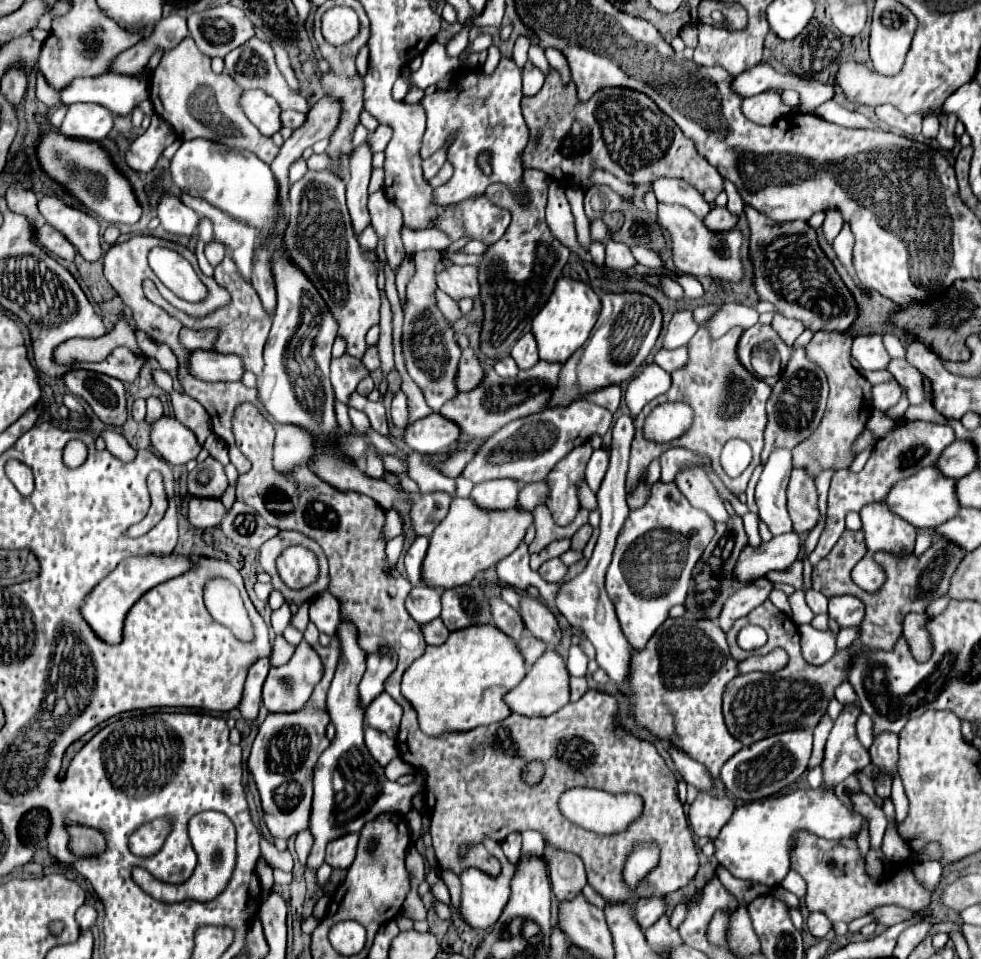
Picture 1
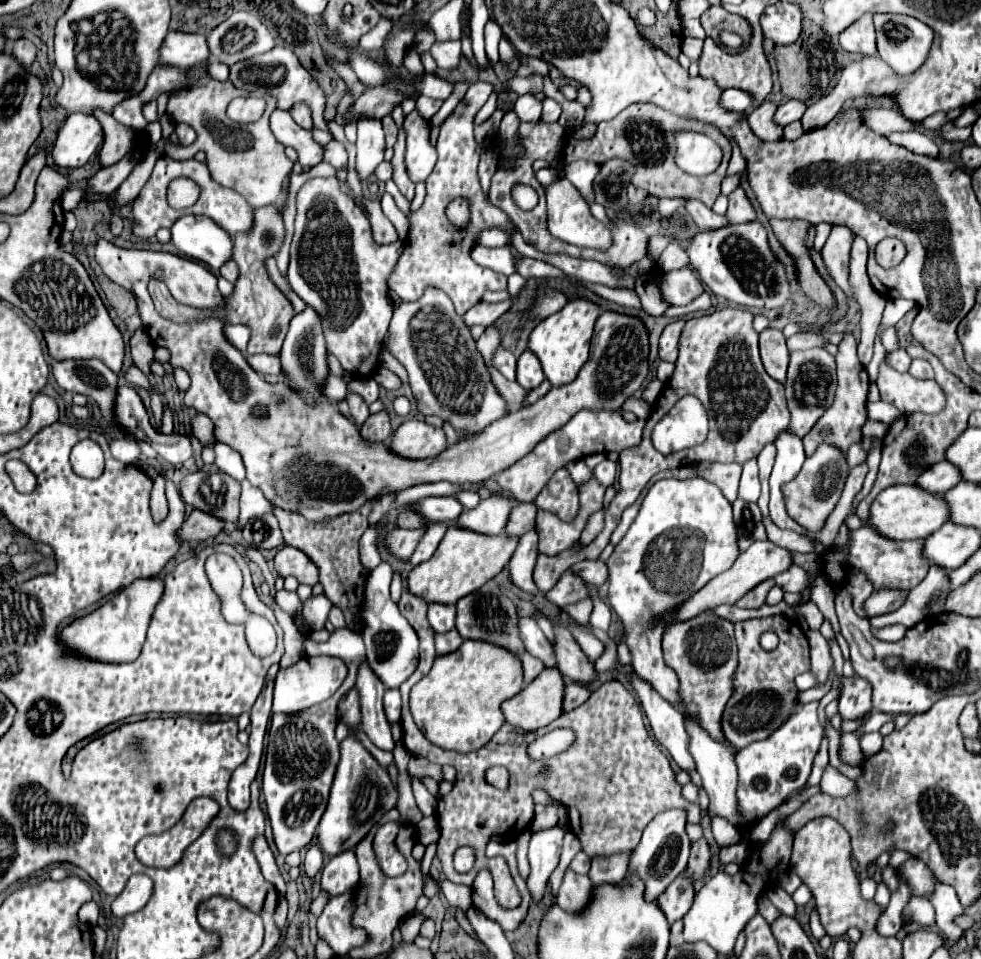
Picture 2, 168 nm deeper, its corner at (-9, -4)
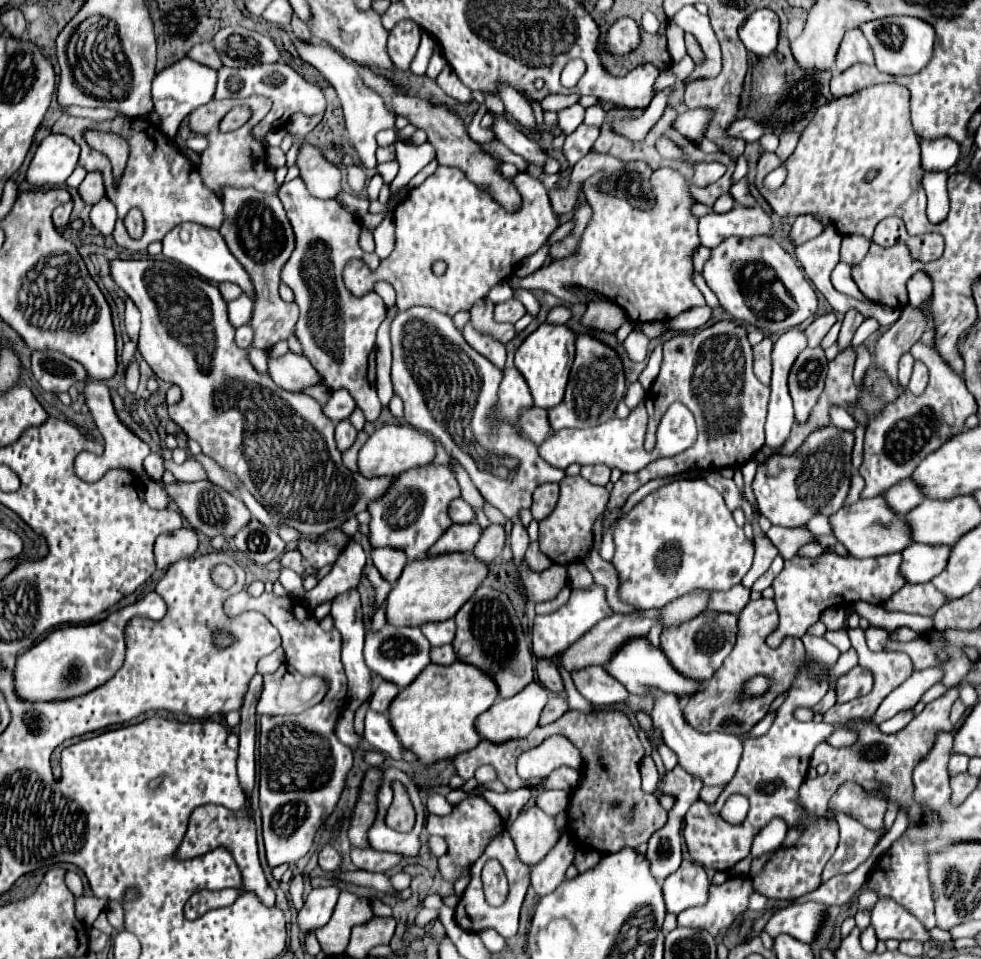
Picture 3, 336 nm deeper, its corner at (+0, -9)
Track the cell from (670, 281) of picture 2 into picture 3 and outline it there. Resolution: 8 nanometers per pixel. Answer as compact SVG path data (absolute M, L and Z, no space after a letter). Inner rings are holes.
M658 169L652 175L652 189L656 195L656 207L652 211L638 211L632 205L628 205L626 199L614 197L614 195L602 195L600 191L596 191L596 181L592 179L590 185L584 187L584 195L586 201L590 203L594 215L590 225L586 227L582 241L580 241L580 249L576 255L560 259L560 261L550 261L548 265L544 265L542 269L538 269L536 273L528 275L528 277L518 277L518 275L510 275L506 279L506 283L518 291L518 289L542 289L548 291L552 295L556 295L562 301L570 301L570 303L578 303L580 299L570 291L570 287L582 287L590 293L598 293L606 299L610 299L612 303L620 305L628 319L632 323L646 323L646 321L664 321L664 319L672 319L678 317L682 311L704 305L704 295L700 293L700 289L692 283L692 249L696 249L698 243L698 219L692 217L690 213L690 205L694 203L694 199L690 199L688 187L690 181L686 181L678 171L674 169Z

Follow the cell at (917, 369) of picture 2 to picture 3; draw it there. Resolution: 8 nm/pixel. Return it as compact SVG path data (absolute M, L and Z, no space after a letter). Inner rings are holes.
M916 361L914 363L914 371L912 371L912 377L910 377L910 383L908 383L908 389L914 393L914 395L920 395L924 391L928 383L928 369L922 361Z

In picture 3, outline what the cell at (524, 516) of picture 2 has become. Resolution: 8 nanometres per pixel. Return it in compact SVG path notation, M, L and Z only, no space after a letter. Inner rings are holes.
M488 525L482 533L482 539L478 541L478 545L474 547L474 555L484 561L484 563L492 563L494 559L500 557L504 545L506 545L506 539L508 539L508 533L506 533L506 527L504 525Z

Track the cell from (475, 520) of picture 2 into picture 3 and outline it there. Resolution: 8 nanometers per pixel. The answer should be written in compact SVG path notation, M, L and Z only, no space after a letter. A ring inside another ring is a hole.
M472 521L472 523L454 523L452 527L448 527L444 531L444 535L438 539L438 543L434 543L434 547L430 547L428 555L440 555L440 553L450 553L450 551L464 551L470 553L474 551L478 539L482 537L482 527Z

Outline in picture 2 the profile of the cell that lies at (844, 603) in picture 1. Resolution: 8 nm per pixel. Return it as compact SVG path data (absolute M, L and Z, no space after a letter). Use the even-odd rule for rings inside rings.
M881 590L873 592L871 598L865 602L865 610L869 616L879 616L879 614L889 614L901 608L907 600L907 590Z

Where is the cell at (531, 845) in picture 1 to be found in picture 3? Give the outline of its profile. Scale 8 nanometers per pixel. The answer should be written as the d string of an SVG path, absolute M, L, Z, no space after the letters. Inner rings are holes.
M544 791L538 795L536 805L550 817L556 817L568 807L568 793L566 791Z

